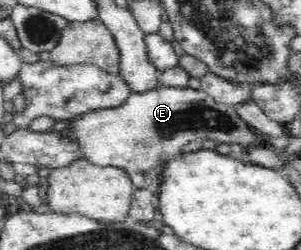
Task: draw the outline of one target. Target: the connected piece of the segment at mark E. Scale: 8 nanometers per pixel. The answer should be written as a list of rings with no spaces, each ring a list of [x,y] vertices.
[[[159,85],[145,93],[131,92],[120,107],[91,111],[82,117],[69,120],[69,123],[73,128],[73,135],[77,136],[78,143],[85,152],[83,158],[99,167],[123,168],[129,174],[145,173],[156,164],[172,159],[181,153],[189,141],[213,139],[219,143],[238,143],[241,147],[269,147],[267,134],[253,131],[233,106],[216,103],[208,93],[189,86],[182,88]]]

